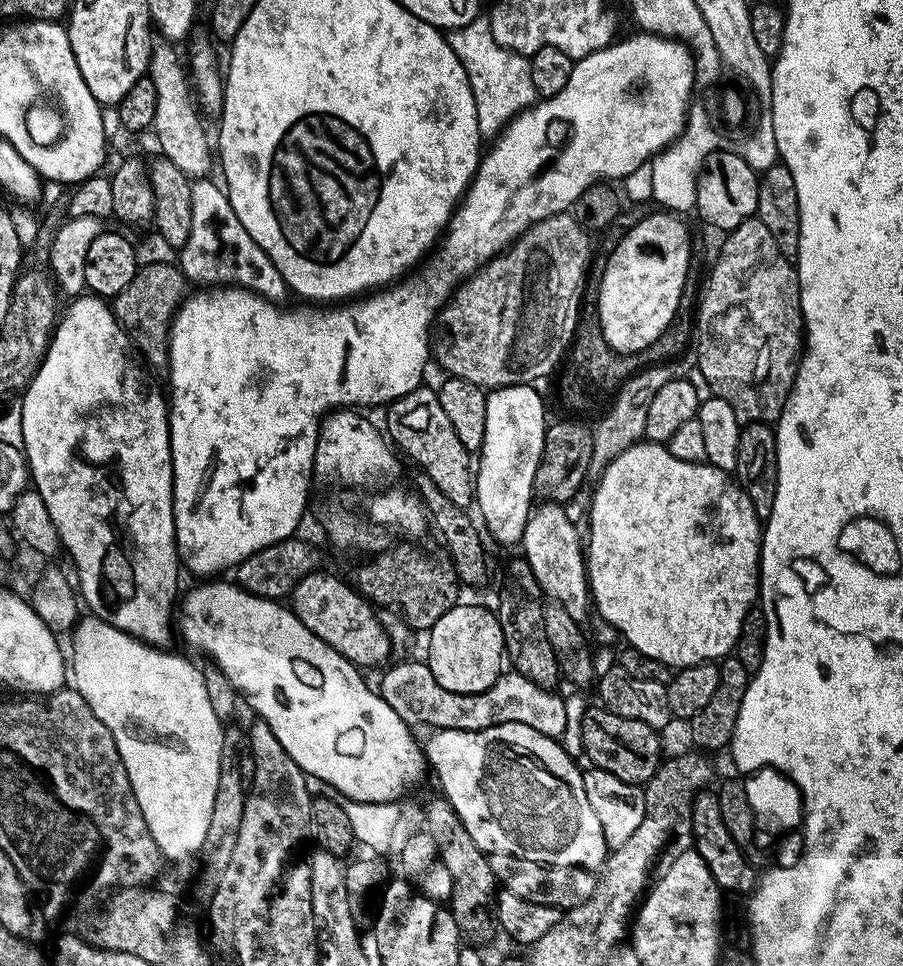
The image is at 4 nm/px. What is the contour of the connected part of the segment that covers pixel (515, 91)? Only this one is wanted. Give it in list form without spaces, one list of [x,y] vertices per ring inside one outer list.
[[[484,34],[478,37],[469,46],[468,56],[466,52],[463,61],[472,87],[472,97],[476,103],[476,117],[481,137],[499,137],[515,116],[537,103],[538,97],[534,90],[529,59],[516,54],[502,54],[500,45],[492,39],[491,35]]]

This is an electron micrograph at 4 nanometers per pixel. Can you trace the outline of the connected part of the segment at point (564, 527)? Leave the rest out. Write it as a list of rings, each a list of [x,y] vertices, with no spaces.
[[[544,502],[541,505],[541,508],[540,505],[533,507],[529,521],[526,522],[522,541],[523,559],[528,561],[534,578],[550,597],[551,603],[562,606],[570,618],[587,621],[588,608],[590,612],[593,602],[588,587],[588,566],[582,533],[576,528],[577,521],[568,517],[561,505],[555,502]]]

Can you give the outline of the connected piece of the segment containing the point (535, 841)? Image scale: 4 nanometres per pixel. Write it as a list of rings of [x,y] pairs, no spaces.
[[[506,722],[477,732],[442,728],[431,733],[426,743],[428,767],[440,779],[439,791],[454,806],[462,826],[466,826],[474,846],[486,853],[501,852],[530,858],[543,864],[603,868],[609,846],[590,806],[584,789],[584,772],[576,769],[559,739],[538,734],[522,722]]]

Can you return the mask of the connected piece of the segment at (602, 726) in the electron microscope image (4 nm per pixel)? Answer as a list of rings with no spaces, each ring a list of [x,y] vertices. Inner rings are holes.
[[[589,706],[582,718],[582,746],[587,763],[594,768],[601,768],[622,782],[643,786],[656,773],[662,763],[660,740],[657,729],[646,726],[634,718],[622,718],[608,712],[603,706]]]

